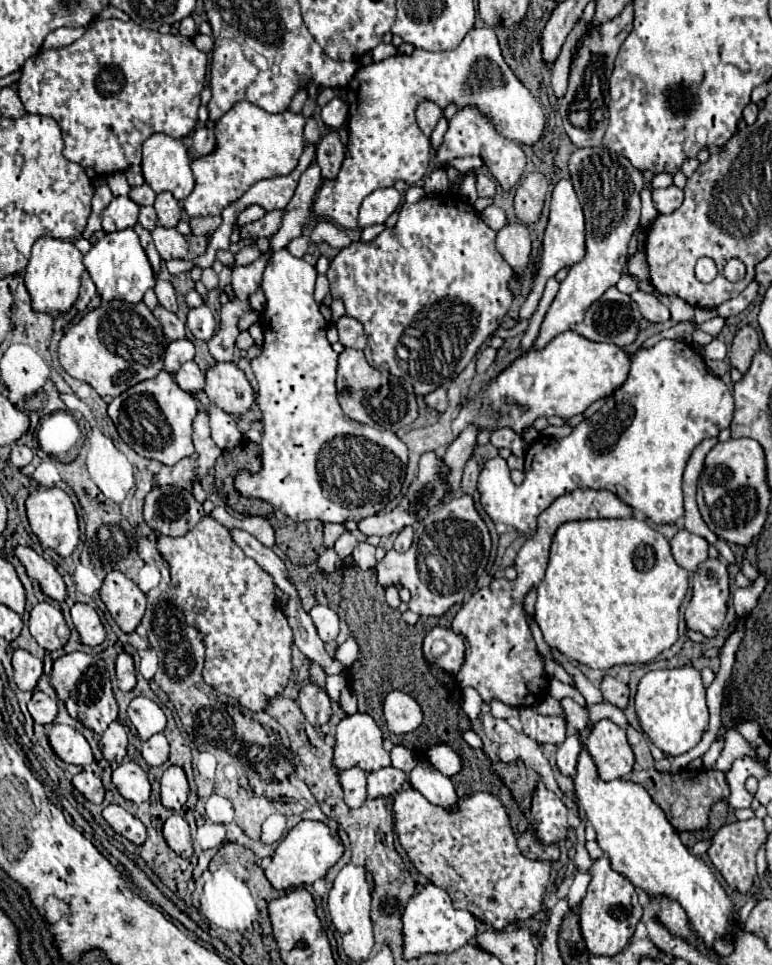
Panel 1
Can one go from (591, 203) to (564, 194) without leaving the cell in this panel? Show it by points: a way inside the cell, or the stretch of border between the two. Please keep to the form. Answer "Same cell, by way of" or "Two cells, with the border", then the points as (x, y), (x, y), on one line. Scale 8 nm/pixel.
Two cells, with the border (569, 268), (575, 262), (581, 261), (586, 254), (584, 212), (570, 178)

